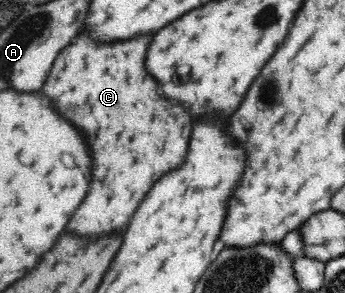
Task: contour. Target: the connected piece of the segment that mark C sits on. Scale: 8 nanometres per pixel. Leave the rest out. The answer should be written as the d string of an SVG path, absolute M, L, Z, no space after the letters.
M83 28L74 37L76 42L69 44L60 51L52 64L52 72L46 78L42 92L50 98L52 105L70 124L82 130L86 144L92 148L92 182L88 196L82 201L82 206L74 212L74 218L68 223L68 232L76 236L98 238L106 234L116 234L126 228L132 214L150 192L150 188L168 172L183 166L188 155L188 142L192 132L190 112L184 110L176 102L166 102L158 94L158 82L150 78L144 70L146 48L152 36L134 38L122 44L96 44L89 32Z

